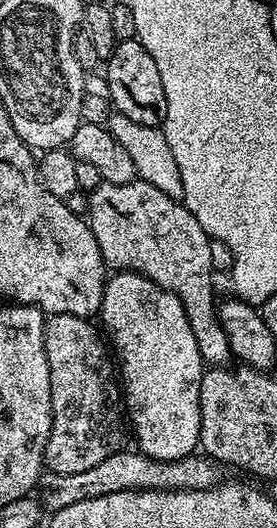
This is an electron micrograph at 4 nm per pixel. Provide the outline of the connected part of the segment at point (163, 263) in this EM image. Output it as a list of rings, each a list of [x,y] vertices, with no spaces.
[[[139,178],[127,184],[103,181],[88,196],[87,222],[106,268],[114,272],[138,271],[155,285],[175,293],[187,313],[187,321],[191,321],[191,333],[195,333],[202,360],[209,365],[228,364],[229,342],[227,333],[223,333],[219,299],[213,296],[211,240],[184,202],[167,197],[163,189],[155,189],[155,185]]]

